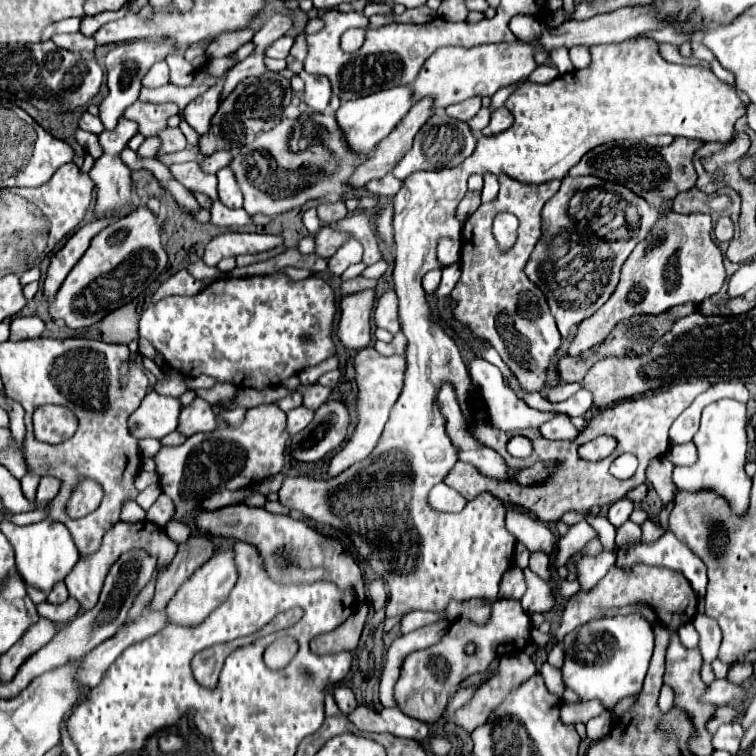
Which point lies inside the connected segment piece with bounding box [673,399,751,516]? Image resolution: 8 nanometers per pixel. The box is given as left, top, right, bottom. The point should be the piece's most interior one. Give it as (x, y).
(721, 442)

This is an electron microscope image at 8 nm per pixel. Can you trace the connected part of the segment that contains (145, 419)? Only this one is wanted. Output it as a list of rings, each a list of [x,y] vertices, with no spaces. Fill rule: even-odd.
[[[149,392],[141,406],[129,416],[129,432],[141,438],[157,438],[171,434],[177,428],[177,418],[181,412],[181,402],[171,396],[161,396],[157,392]]]

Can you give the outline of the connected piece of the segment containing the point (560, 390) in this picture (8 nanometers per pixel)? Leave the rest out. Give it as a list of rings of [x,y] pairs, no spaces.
[[[577,382],[575,384],[559,384],[559,386],[555,386],[555,388],[549,390],[547,400],[549,402],[563,402],[563,400],[571,398],[577,390],[579,390],[579,384]]]

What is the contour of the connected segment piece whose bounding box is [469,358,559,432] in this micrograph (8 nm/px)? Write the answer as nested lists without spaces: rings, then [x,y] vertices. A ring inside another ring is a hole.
[[[471,360],[469,362],[469,372],[471,372],[471,380],[473,380],[473,386],[477,388],[477,392],[481,394],[483,402],[485,402],[485,410],[487,410],[487,418],[489,422],[499,428],[501,432],[515,432],[515,430],[523,430],[523,428],[539,428],[541,424],[545,424],[547,420],[559,416],[557,412],[543,412],[543,410],[535,410],[535,408],[529,408],[523,400],[519,400],[515,396],[515,392],[503,382],[503,376],[501,372],[489,364],[487,360]]]

